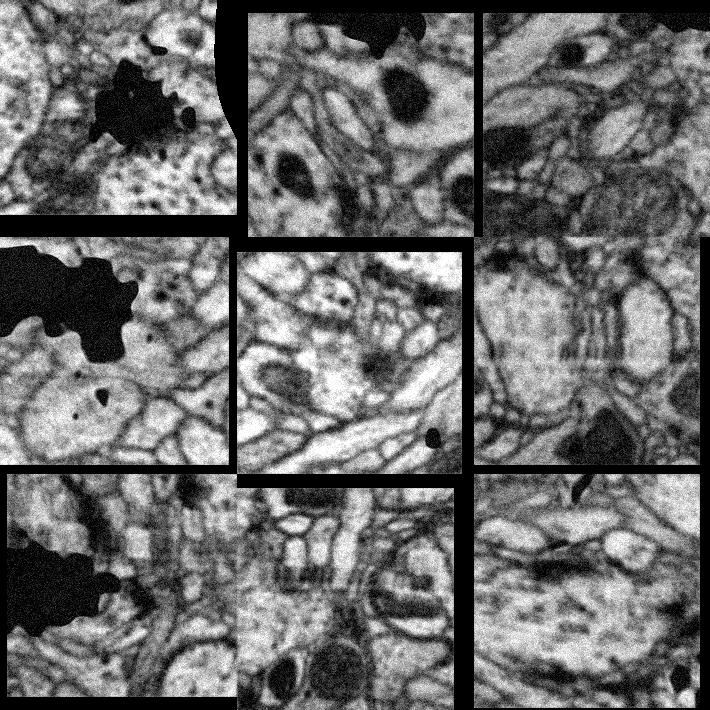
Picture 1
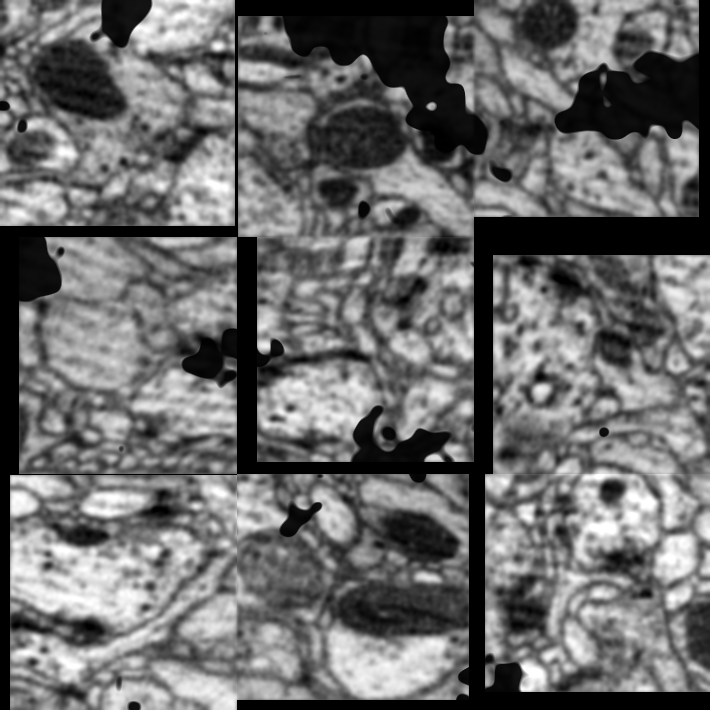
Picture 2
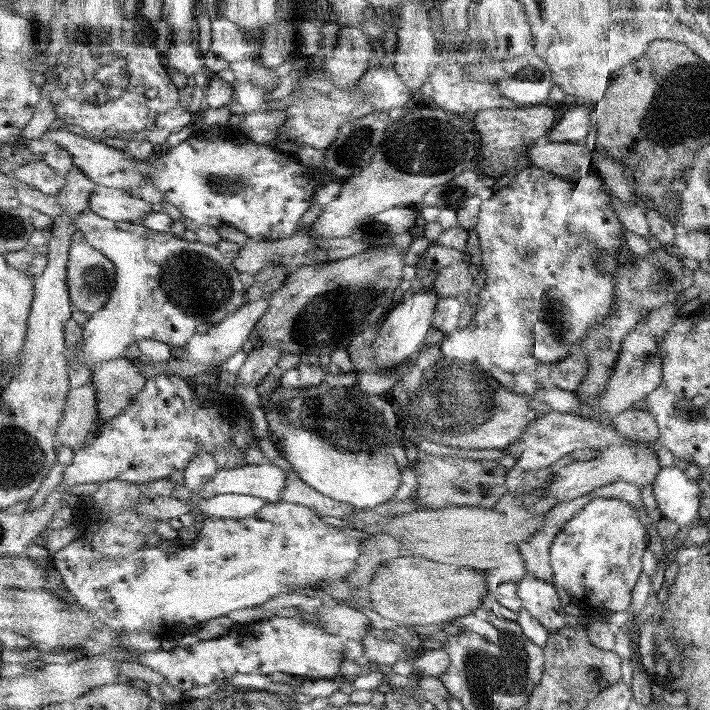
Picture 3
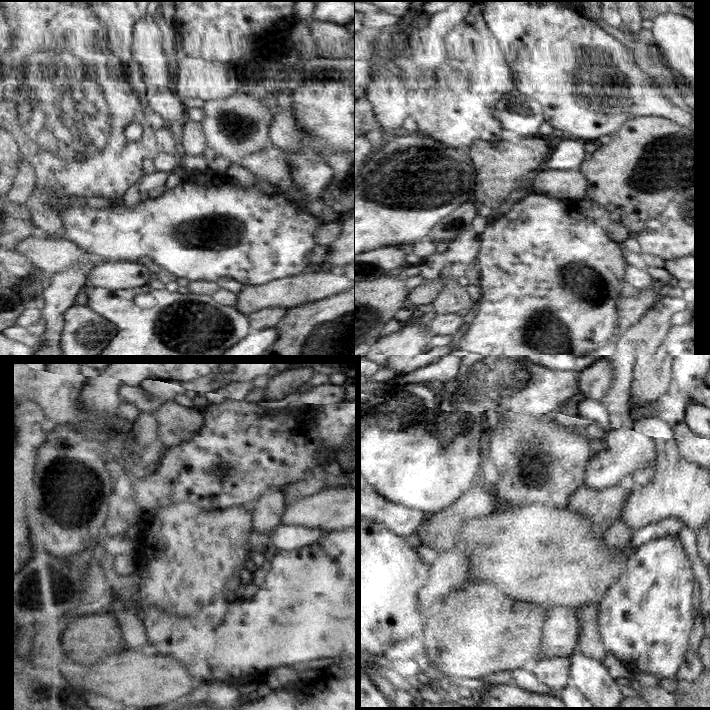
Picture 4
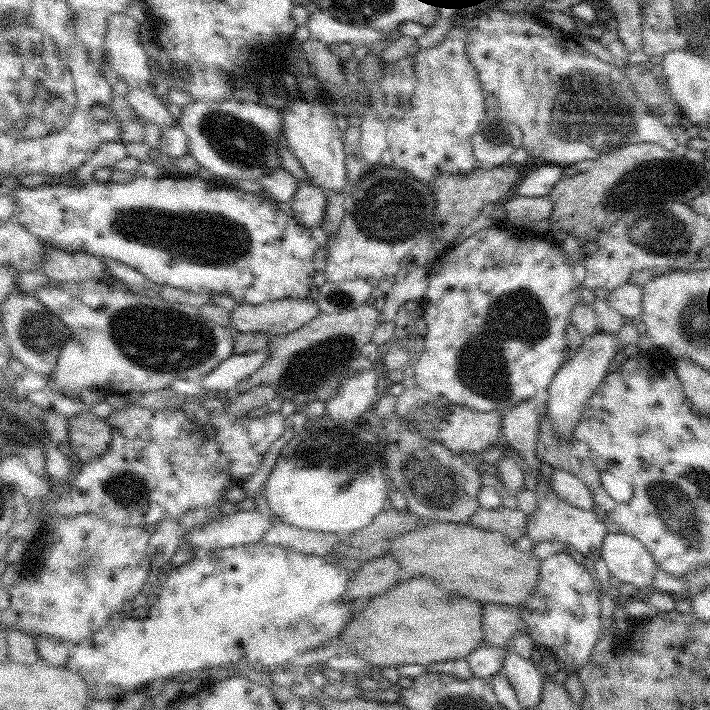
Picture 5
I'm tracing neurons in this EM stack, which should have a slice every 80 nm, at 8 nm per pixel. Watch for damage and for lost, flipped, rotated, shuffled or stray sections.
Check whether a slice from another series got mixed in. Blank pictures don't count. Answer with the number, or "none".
none

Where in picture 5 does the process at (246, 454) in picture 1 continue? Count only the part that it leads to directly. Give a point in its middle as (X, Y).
(90, 436)

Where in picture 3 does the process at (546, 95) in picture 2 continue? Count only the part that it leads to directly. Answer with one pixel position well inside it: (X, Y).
(222, 342)

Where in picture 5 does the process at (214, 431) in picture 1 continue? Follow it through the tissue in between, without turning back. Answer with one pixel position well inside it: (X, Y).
(528, 683)

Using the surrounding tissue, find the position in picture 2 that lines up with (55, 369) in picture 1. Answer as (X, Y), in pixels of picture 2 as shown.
(134, 306)

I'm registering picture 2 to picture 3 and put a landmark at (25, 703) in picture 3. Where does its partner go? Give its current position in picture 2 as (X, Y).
(212, 706)

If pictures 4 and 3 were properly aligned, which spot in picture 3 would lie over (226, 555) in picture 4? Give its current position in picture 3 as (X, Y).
(157, 521)

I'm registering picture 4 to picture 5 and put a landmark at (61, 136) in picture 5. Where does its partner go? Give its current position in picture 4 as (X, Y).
(110, 159)

